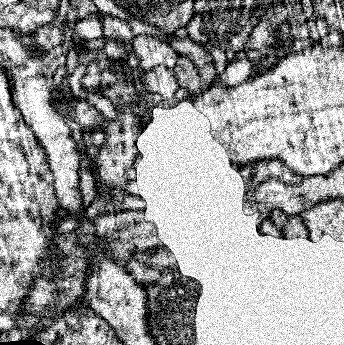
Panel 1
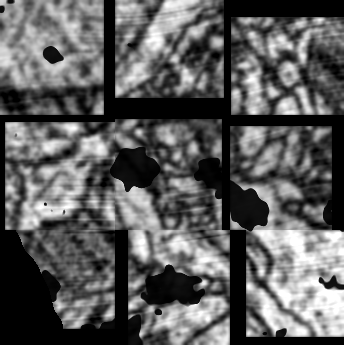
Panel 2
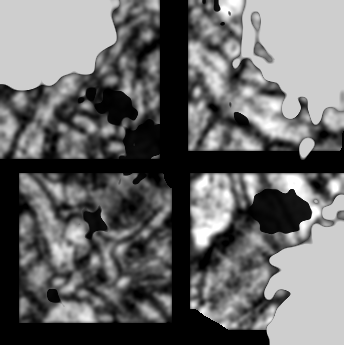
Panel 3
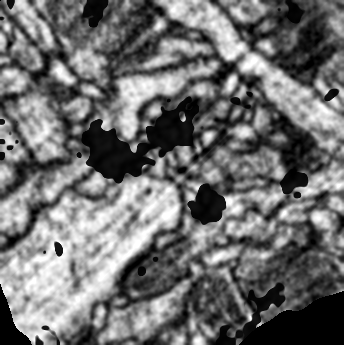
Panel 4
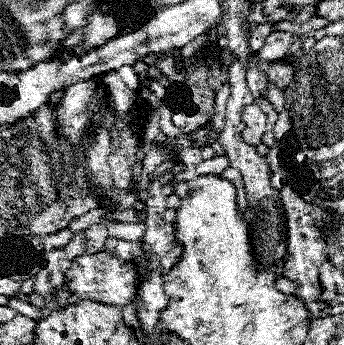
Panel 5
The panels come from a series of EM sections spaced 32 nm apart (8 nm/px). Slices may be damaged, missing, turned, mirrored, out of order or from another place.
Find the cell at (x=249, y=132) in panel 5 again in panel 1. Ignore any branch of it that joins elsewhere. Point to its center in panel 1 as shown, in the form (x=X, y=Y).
(x=151, y=52)

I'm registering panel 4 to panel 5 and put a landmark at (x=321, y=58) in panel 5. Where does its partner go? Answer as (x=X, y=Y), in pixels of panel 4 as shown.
(x=327, y=268)

